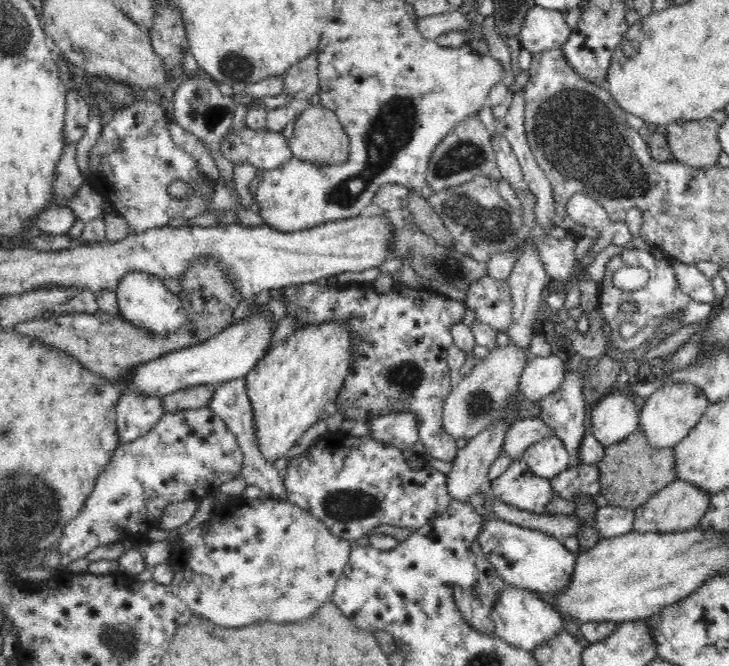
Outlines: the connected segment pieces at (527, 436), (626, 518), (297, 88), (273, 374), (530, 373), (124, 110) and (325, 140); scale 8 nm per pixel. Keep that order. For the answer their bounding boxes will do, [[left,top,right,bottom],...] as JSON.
[[502,417,555,460],[593,507,634,539],[284,51,320,100],[247,321,355,462],[519,356,567,401],[86,96,211,234],[289,104,349,164]]

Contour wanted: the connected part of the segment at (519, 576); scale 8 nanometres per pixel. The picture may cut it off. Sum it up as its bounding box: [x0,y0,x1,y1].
[477,518,576,595]

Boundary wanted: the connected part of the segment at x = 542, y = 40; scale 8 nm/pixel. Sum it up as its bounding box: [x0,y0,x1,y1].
[519,4,572,55]

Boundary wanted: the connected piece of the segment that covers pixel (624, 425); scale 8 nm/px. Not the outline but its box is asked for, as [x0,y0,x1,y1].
[591,392,639,446]

